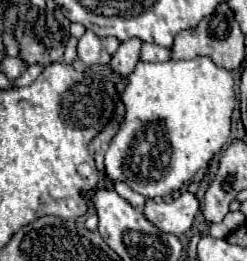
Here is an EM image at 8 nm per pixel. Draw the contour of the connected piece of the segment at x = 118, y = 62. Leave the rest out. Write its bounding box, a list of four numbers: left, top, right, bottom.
[108,38,142,74]

